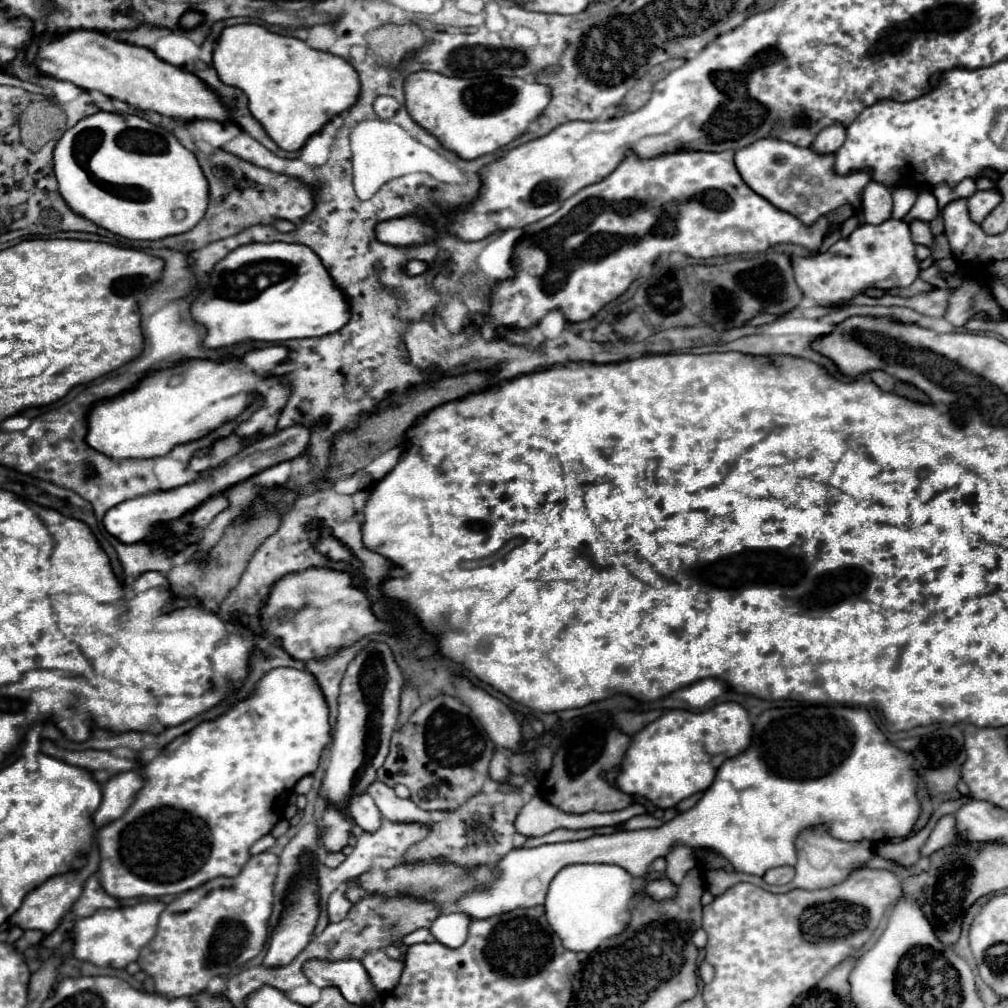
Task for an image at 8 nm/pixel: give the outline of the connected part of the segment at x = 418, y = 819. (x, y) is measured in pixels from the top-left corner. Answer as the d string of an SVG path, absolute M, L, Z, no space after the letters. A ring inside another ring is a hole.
M373 782L373 786L369 786L367 794L371 794L371 798L375 800L381 816L385 820L389 820L389 822L397 822L397 824L423 824L427 828L431 828L437 822L431 812L421 810L413 800L397 798L393 788L385 786L383 782Z

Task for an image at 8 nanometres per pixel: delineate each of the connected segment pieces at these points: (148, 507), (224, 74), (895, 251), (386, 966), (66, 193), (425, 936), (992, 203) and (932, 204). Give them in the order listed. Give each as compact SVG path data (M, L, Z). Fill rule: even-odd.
M291 426L287 430L281 430L273 436L265 436L263 440L247 446L245 450L241 450L237 456L233 456L227 464L223 464L221 468L213 468L209 472L205 472L203 476L199 476L197 480L183 484L179 488L173 490L165 490L165 492L157 492L157 494L145 494L141 498L133 498L133 500L125 500L117 506L113 506L105 518L103 524L107 528L109 534L113 534L115 538L119 538L125 544L133 544L143 540L149 532L153 532L153 528L161 522L169 522L169 520L177 520L181 518L185 512L197 508L201 502L205 502L207 498L231 488L237 482L243 482L259 472L263 472L265 468L271 468L283 460L291 460L295 456L299 456L301 452L305 452L309 442L309 430L305 426Z
M259 24L227 26L217 38L213 68L223 84L239 88L247 96L251 116L287 152L299 150L325 122L357 102L359 78L345 58L315 50L299 38L271 32Z
M887 220L883 224L861 224L847 238L837 240L827 252L811 256L793 256L795 282L801 292L819 306L843 304L867 288L905 288L911 286L919 272L919 260L915 256L915 244L905 220Z
M377 950L373 954L367 954L361 964L369 970L369 976L373 978L373 984L377 986L379 994L387 994L397 984L397 978L401 976L403 962L391 960L383 950Z
M97 112L83 118L61 136L53 150L53 162L59 192L67 206L93 224L129 240L161 240L183 234L185 230L191 230L207 210L209 188L197 158L169 130L135 114L123 116L113 112ZM179 208L187 212L183 220L173 218Z
M425 928L425 930L415 930L413 934L407 934L405 938L403 938L403 942L407 944L407 946L411 946L411 944L423 944L423 942L435 942L435 936Z
M995 190L989 192L975 192L969 198L969 216L975 224L981 224L985 220L985 216L997 206L997 202L1001 202L1001 194Z
M923 188L919 190L919 196L917 196L917 202L915 206L909 210L909 214L905 216L907 222L915 222L915 220L921 220L921 222L931 222L935 220L939 214L939 208L937 208L937 200L933 196L933 192L929 188Z

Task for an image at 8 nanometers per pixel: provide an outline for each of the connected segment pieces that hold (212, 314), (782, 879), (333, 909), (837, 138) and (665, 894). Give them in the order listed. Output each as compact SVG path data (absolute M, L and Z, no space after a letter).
M271 242L241 246L217 262L209 286L191 304L191 316L207 328L207 348L225 348L245 340L285 342L331 334L347 324L349 308L313 250Z
M781 866L781 868L773 868L767 870L767 874L763 876L763 880L767 884L785 884L793 878L793 868L791 866Z
M345 888L335 890L335 892L329 896L329 902L327 902L329 920L331 920L331 922L341 922L341 920L349 914L351 906L353 906L353 902L345 896Z
M829 126L829 130L821 130L821 134L817 134L811 150L815 150L817 154L833 154L841 142L845 142L845 128L843 126Z
M661 878L661 880L649 882L647 892L649 892L655 900L663 900L663 898L671 898L671 896L677 892L677 888L675 888L667 878Z

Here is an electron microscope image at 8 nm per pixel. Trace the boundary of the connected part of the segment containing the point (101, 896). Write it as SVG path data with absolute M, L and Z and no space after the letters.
M91 874L87 880L85 880L85 886L83 886L83 892L79 896L79 900L73 904L71 908L71 916L73 918L85 918L89 914L93 914L95 910L101 910L101 908L117 908L119 902L105 894L105 890L101 888L99 884L99 878L95 874Z

